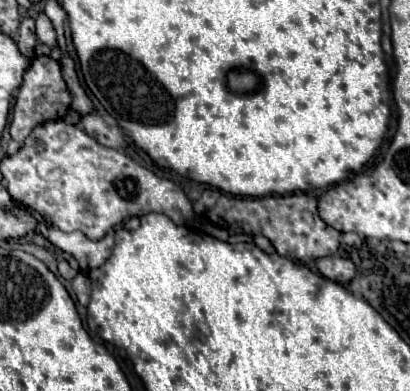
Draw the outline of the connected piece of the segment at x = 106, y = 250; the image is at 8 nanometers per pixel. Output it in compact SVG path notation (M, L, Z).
M42 224L40 234L44 238L48 238L52 244L56 244L58 248L62 248L64 252L70 252L78 260L80 272L84 272L84 274L102 266L114 248L112 232L110 232L110 236L106 236L98 242L92 242L82 232L62 232L54 226Z

